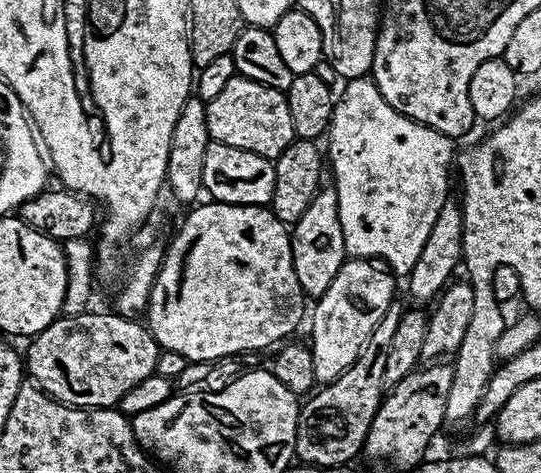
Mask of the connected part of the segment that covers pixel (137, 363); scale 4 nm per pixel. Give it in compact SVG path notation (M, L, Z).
M89 310L56 318L29 341L28 352L24 354L29 377L46 394L82 409L117 407L124 392L155 373L160 349L158 341L150 335L149 325L117 312L95 312Z

